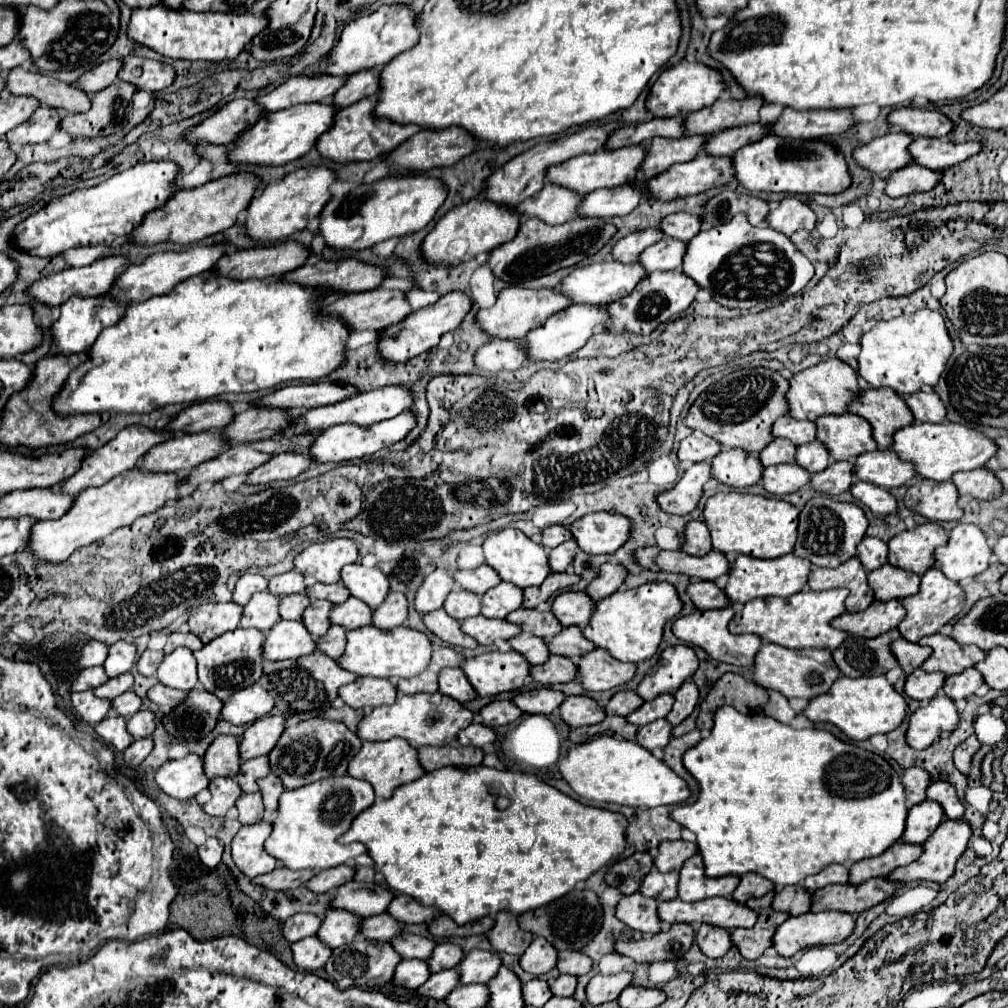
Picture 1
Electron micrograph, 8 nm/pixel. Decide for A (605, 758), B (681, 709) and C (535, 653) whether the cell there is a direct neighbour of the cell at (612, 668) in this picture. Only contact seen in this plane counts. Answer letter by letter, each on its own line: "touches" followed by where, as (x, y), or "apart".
A: apart
B: apart
C: apart

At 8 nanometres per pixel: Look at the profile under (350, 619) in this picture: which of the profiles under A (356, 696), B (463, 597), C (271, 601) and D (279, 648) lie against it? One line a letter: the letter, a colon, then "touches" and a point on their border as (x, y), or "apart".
A: apart
B: apart
C: apart
D: apart

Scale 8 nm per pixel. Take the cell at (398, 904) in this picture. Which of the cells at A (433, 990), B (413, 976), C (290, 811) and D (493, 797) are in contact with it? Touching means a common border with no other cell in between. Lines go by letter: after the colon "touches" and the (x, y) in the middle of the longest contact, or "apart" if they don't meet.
A: apart
B: apart
C: apart
D: touches (419, 901)

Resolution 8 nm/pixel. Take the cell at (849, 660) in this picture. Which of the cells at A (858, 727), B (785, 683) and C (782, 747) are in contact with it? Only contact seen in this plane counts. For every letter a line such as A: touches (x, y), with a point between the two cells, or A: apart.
A: touches (861, 676)
B: touches (836, 664)
C: apart

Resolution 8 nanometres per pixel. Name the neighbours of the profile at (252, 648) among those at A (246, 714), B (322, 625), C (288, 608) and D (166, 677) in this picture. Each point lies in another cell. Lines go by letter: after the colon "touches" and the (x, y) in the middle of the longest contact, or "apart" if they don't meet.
A: touches (239, 689)
B: apart
C: apart
D: touches (196, 668)

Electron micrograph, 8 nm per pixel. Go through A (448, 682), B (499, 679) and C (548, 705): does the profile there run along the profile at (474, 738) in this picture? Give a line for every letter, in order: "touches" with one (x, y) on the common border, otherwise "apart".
A: apart
B: apart
C: apart

